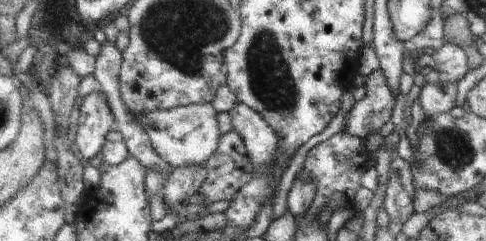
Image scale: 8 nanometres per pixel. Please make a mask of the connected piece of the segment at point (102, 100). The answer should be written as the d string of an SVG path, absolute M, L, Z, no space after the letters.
M95 88L86 95L78 119L78 130L75 136L78 150L88 162L96 163L96 156L101 154L106 145L107 135L116 127L116 118L108 106L106 94Z

